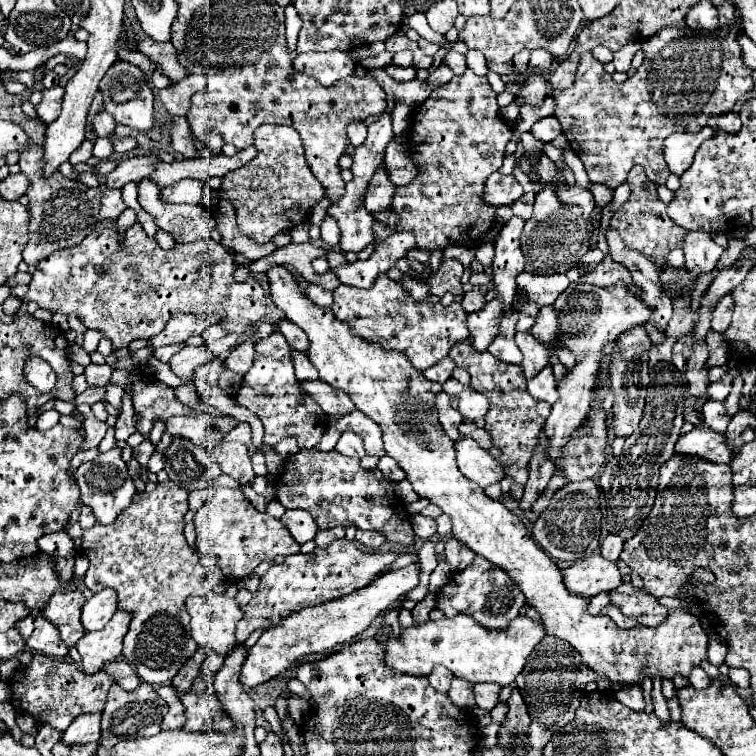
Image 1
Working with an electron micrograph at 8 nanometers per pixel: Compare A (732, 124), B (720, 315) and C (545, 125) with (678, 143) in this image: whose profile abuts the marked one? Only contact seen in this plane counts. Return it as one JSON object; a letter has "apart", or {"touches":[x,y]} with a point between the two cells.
{"A":{"touches":[711,128]},"B":"apart","C":"apart"}

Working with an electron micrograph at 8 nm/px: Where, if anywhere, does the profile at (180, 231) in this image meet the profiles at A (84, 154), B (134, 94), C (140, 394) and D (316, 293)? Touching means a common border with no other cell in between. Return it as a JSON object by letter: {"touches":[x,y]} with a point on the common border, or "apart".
{"A":"apart","B":"apart","C":"apart","D":"apart"}

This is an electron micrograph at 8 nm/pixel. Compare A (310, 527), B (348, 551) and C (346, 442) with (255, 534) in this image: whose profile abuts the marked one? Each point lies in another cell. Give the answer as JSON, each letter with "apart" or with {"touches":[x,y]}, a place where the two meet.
{"A":{"touches":[289,532]},"B":{"touches":[291,554]},"C":"apart"}

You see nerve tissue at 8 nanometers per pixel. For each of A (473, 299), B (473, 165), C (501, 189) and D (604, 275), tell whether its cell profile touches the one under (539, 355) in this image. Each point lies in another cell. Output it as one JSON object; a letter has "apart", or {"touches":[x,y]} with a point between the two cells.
{"A":"apart","B":"apart","C":"apart","D":"apart"}

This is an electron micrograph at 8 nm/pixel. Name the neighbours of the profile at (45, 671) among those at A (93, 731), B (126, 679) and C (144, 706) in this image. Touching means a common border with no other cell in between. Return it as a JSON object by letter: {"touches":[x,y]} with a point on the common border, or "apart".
{"A":{"touches":[80,715]},"B":{"touches":[109,674]},"C":{"touches":[106,696]}}

